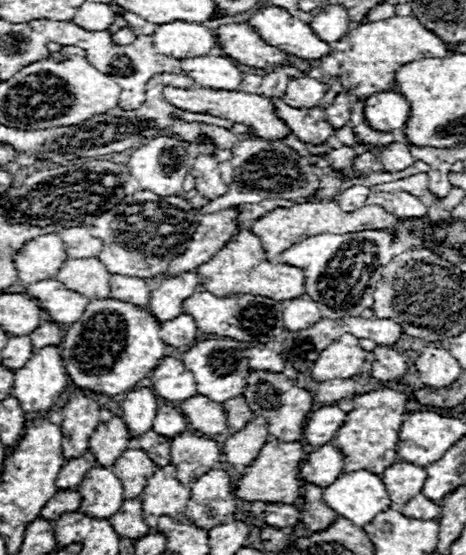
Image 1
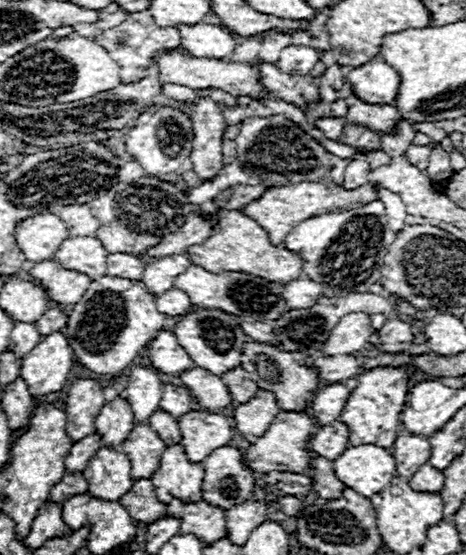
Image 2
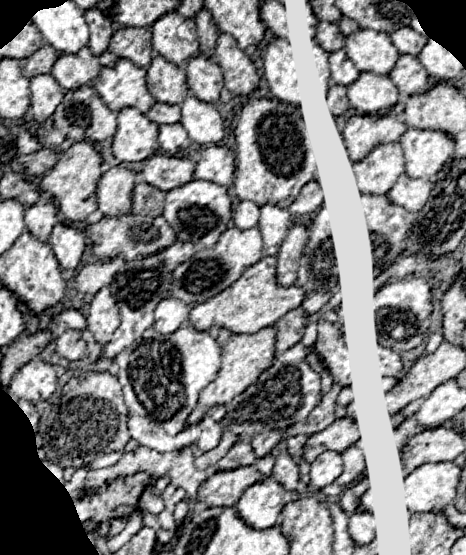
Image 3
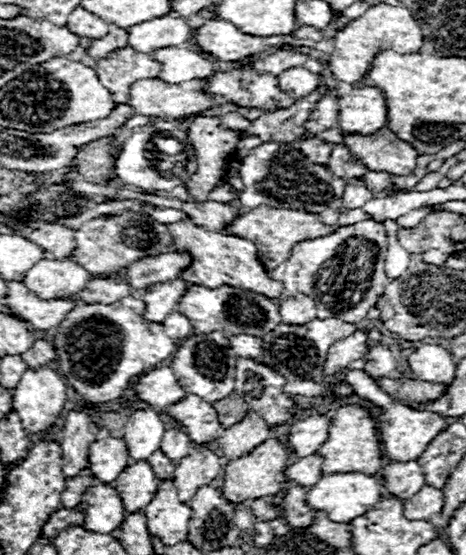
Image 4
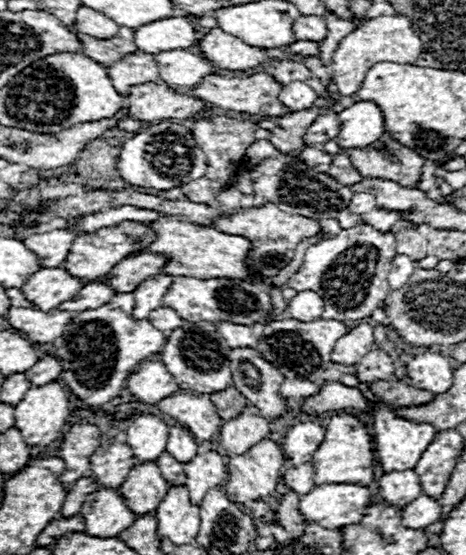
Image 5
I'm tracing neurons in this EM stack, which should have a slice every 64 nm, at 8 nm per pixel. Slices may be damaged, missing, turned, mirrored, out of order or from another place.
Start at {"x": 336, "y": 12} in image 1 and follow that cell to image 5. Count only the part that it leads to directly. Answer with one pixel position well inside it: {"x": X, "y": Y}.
{"x": 309, "y": 28}

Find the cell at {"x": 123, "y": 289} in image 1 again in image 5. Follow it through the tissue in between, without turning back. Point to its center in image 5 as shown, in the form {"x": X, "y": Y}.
{"x": 94, "y": 295}

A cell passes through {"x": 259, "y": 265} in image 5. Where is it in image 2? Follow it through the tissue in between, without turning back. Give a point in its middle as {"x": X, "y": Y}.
{"x": 282, "y": 209}

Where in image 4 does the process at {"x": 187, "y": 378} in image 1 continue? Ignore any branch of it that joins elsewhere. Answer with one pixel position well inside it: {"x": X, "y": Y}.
{"x": 161, "y": 389}

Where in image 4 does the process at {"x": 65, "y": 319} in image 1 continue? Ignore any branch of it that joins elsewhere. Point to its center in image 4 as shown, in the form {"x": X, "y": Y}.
{"x": 43, "y": 314}

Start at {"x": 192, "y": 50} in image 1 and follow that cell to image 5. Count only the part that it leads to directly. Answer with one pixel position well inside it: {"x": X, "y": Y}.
{"x": 176, "y": 32}

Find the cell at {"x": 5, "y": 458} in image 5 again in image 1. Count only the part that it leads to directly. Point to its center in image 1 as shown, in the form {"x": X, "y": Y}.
{"x": 10, "y": 419}

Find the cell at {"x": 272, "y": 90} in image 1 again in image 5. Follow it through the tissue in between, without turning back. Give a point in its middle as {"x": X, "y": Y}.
{"x": 287, "y": 72}

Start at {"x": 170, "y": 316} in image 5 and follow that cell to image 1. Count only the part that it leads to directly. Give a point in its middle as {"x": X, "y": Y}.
{"x": 182, "y": 332}

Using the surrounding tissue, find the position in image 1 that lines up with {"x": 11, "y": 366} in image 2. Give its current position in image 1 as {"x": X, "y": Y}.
{"x": 3, "y": 387}

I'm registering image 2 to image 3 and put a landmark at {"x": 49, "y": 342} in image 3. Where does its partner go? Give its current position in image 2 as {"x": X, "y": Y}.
{"x": 409, "y": 353}

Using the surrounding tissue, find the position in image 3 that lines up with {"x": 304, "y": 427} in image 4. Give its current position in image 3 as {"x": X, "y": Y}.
{"x": 77, "y": 243}

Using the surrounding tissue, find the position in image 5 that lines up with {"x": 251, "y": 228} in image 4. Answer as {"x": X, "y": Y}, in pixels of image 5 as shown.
{"x": 256, "y": 229}

